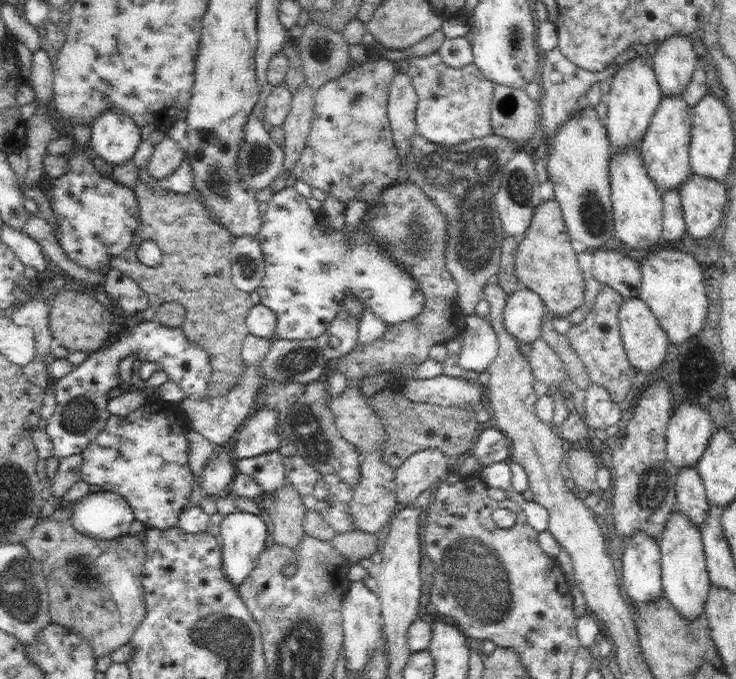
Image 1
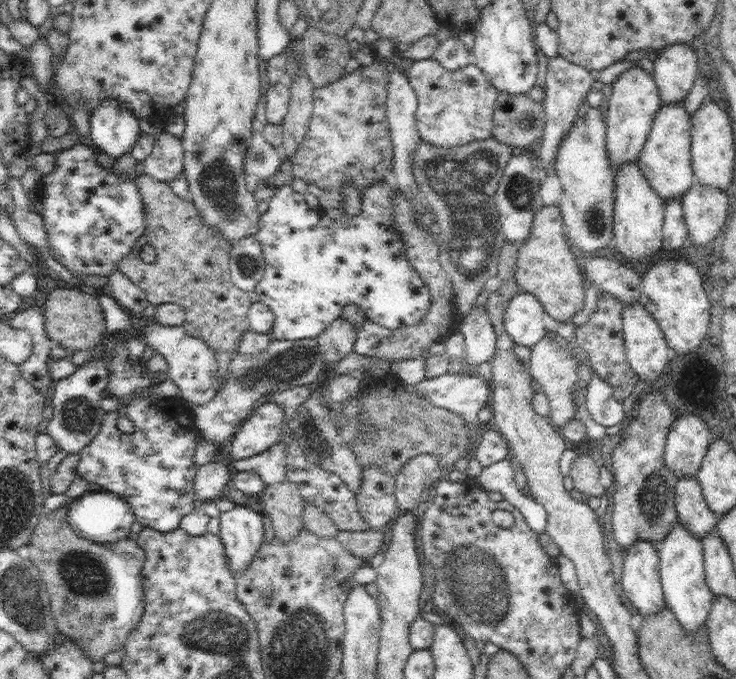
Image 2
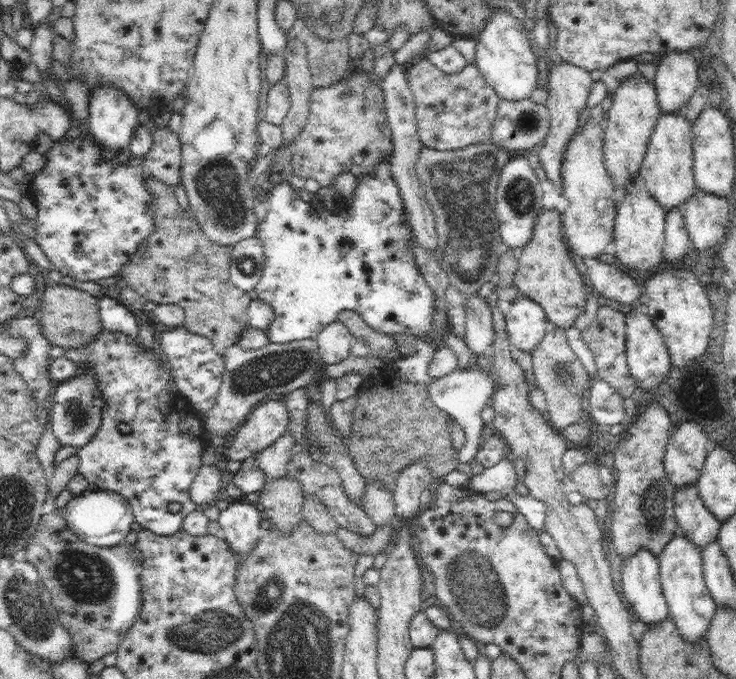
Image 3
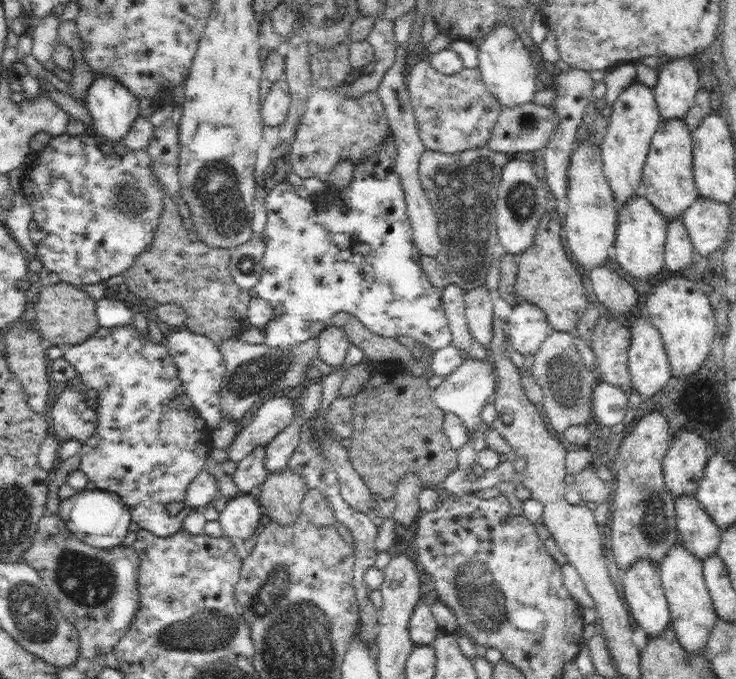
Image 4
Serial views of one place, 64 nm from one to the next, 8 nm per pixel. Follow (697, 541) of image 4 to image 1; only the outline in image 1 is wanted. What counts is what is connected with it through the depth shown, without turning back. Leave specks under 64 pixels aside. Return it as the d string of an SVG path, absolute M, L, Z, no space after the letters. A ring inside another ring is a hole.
M679 466L675 480L675 506L685 512L685 516L689 516L701 530L709 500L695 466Z

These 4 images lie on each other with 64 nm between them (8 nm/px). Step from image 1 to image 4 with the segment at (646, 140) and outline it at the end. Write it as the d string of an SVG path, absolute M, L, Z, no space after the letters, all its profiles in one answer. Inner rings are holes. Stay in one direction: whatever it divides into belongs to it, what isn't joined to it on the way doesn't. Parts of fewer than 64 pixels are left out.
M661 118L647 152L641 176L641 194L667 220L679 218L697 200L699 190L693 180L693 138L691 130L681 118Z

